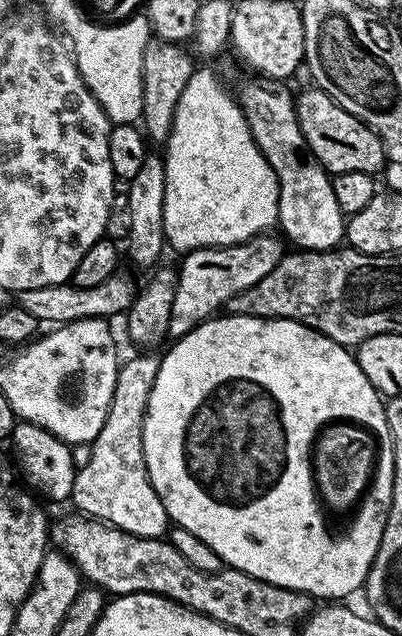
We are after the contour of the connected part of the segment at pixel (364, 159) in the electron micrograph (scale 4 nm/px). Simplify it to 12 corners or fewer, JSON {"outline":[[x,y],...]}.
{"outline":[[323,90],[295,98],[307,146],[332,176],[378,175],[383,141]]}

